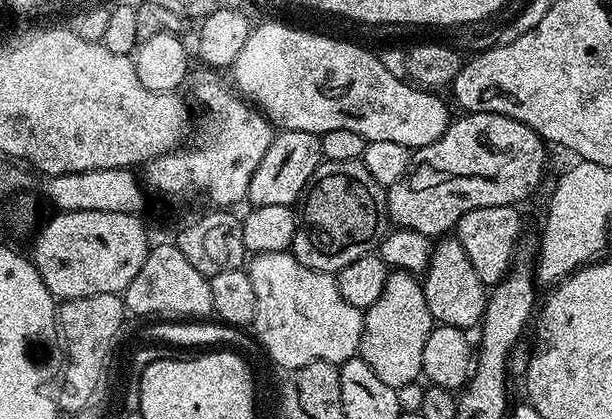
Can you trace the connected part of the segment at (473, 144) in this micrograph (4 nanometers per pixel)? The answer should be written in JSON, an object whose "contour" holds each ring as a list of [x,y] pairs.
{"contour":[[[474,111],[465,113],[460,116],[462,119],[454,118],[450,122],[449,128],[445,130],[444,135],[437,138],[433,144],[427,149],[429,155],[429,163],[421,163],[410,166],[409,172],[402,179],[388,188],[387,191],[387,215],[390,220],[393,219],[398,228],[406,227],[415,233],[423,233],[430,237],[441,237],[446,233],[452,232],[456,228],[457,222],[464,215],[471,213],[471,209],[483,209],[484,207],[511,207],[520,204],[520,199],[525,199],[537,186],[541,183],[541,174],[545,171],[545,147],[546,140],[542,139],[536,131],[532,131],[527,125],[523,125],[519,121],[515,121],[506,115],[496,115],[495,113],[487,113],[486,111]]]}

